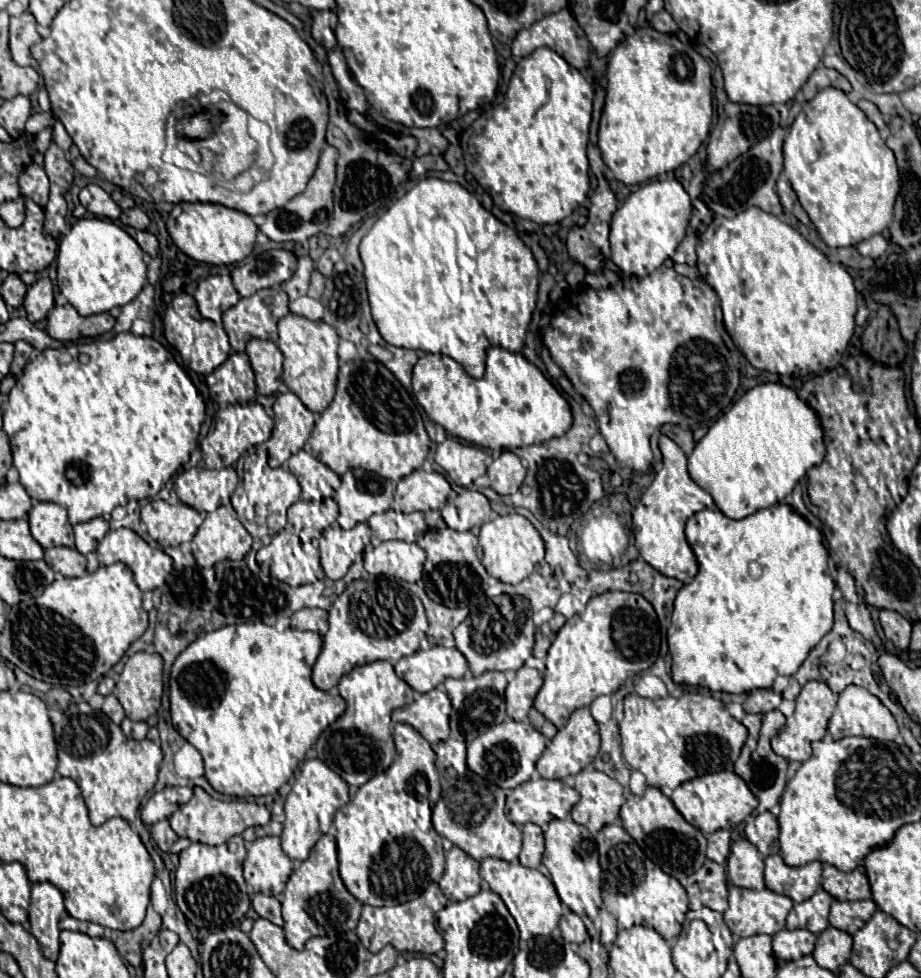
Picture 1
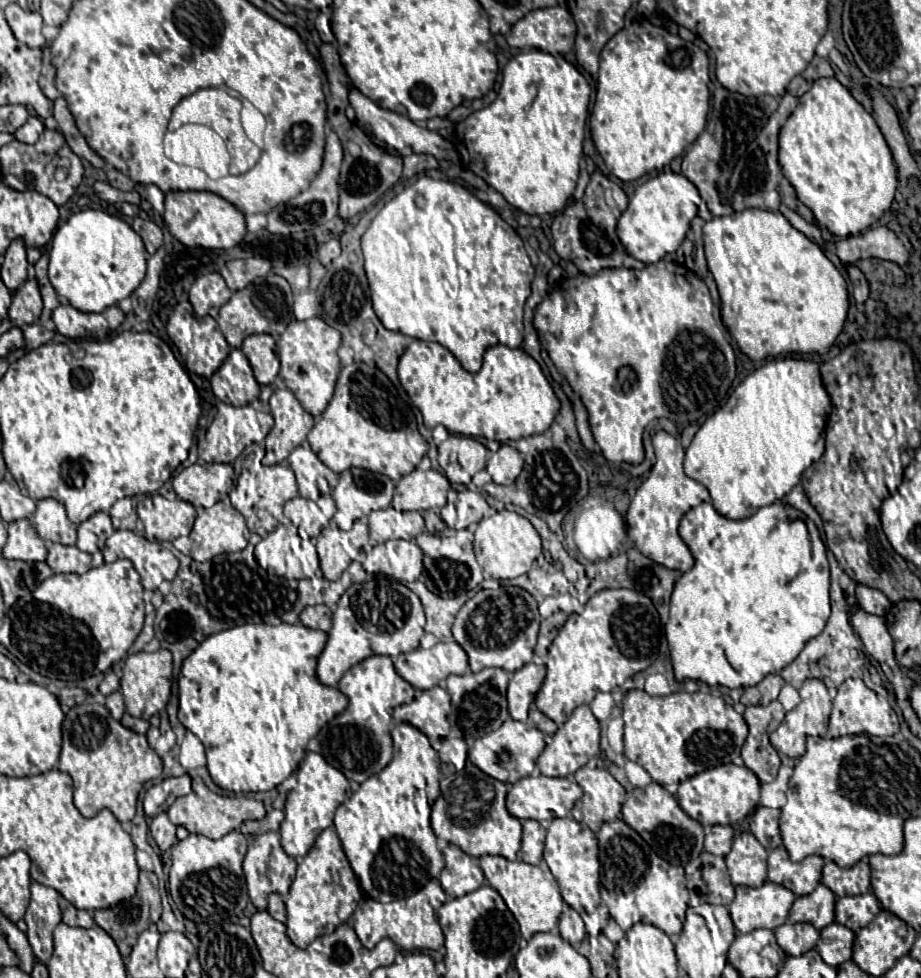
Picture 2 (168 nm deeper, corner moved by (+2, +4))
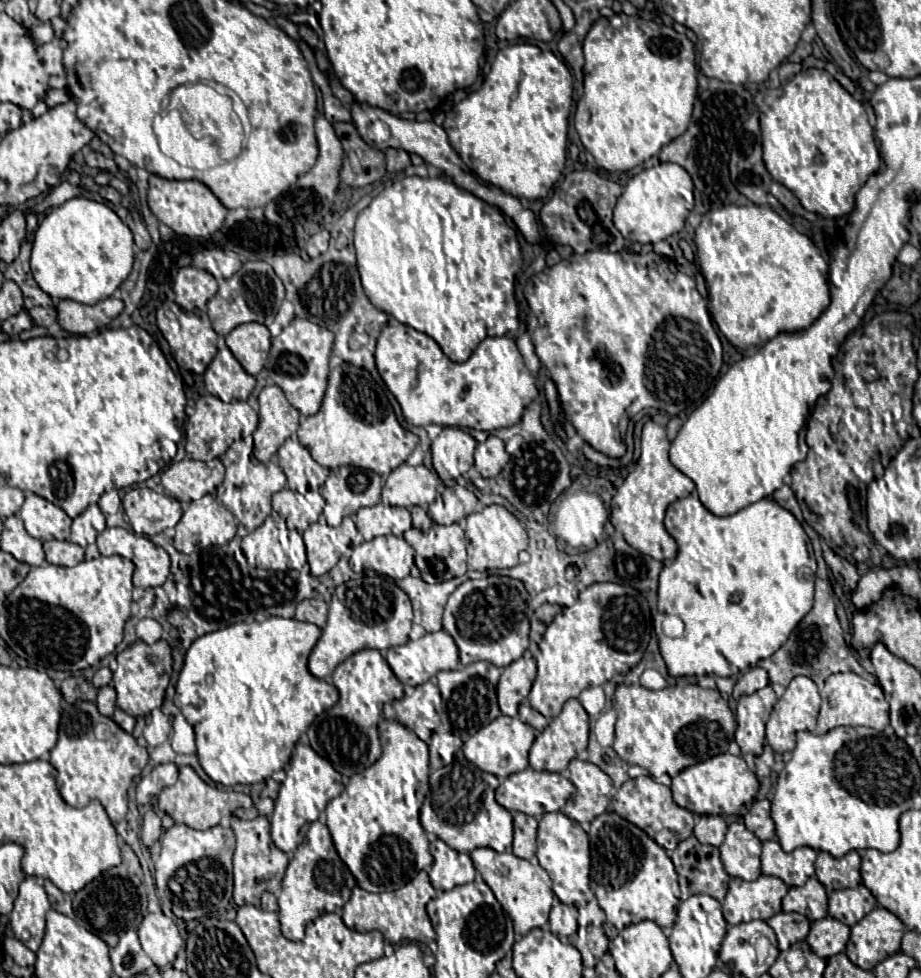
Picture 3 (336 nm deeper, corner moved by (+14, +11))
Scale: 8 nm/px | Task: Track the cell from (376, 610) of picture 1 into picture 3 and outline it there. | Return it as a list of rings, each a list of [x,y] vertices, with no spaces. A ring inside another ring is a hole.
[[[364,572],[362,580],[350,580],[336,586],[328,608],[328,622],[322,628],[322,636],[310,652],[308,668],[316,678],[326,678],[334,668],[364,648],[386,650],[394,644],[406,644],[412,626],[410,598],[388,576],[376,572]]]

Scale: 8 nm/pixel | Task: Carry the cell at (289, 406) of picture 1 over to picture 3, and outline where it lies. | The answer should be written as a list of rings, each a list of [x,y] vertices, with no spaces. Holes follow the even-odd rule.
[[[264,386],[258,396],[260,424],[253,433],[253,454],[260,462],[268,462],[276,450],[298,428],[298,410],[286,400],[278,386]]]

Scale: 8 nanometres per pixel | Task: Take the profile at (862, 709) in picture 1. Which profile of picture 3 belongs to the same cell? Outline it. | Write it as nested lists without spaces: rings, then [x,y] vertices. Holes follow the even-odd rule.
[[[838,672],[832,674],[822,684],[816,684],[818,696],[822,696],[822,708],[817,716],[816,732],[826,734],[836,726],[870,726],[876,730],[884,730],[890,724],[888,704],[884,700],[882,688],[876,684],[876,694],[866,688],[866,680],[854,672]]]

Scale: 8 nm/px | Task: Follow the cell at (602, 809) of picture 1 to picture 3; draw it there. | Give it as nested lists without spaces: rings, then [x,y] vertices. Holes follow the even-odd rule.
[[[574,758],[568,766],[570,780],[576,786],[576,794],[564,806],[564,814],[576,822],[592,822],[596,816],[608,810],[614,798],[614,784],[608,774],[604,774],[596,764],[582,762]]]

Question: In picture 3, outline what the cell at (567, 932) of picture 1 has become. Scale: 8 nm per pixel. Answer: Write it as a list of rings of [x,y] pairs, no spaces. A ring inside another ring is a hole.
[[[556,900],[550,910],[550,928],[552,928],[552,934],[556,934],[562,940],[566,940],[578,928],[576,918],[572,916],[570,908],[566,904],[562,904],[560,900]]]

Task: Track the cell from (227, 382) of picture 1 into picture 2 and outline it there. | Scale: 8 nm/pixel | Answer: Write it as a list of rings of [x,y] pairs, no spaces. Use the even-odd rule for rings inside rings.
[[[232,349],[222,367],[212,375],[210,385],[220,401],[236,401],[238,407],[252,403],[260,395],[260,385],[252,375],[252,367],[238,349]]]

